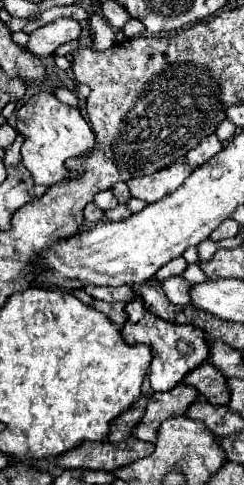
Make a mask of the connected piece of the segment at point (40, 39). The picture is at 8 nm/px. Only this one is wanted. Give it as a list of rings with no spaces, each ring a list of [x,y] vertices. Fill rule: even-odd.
[[[55,19],[29,35],[25,49],[37,57],[49,57],[61,43],[79,39],[81,27],[75,19]]]

